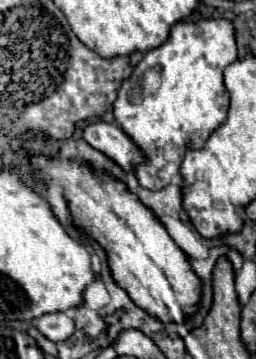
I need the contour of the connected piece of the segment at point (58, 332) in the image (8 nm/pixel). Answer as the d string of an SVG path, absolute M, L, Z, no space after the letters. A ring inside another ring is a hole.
M47 313L47 315L41 315L37 319L37 325L35 325L47 339L51 341L67 341L73 331L75 331L75 323L71 317L67 317L65 313Z

